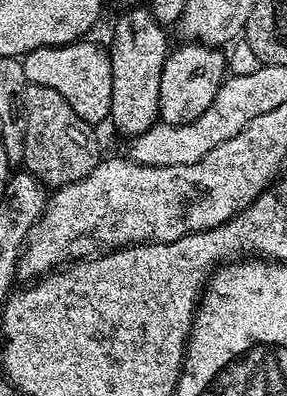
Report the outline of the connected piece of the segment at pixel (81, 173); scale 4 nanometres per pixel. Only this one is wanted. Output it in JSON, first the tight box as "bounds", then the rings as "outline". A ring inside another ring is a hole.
{"bounds":[22,83,100,189],"outline":[[[27,83],[22,104],[26,110],[22,163],[25,170],[35,175],[39,183],[57,189],[88,177],[88,173],[96,169],[100,158],[98,131],[81,120],[60,93],[47,85]]]}

